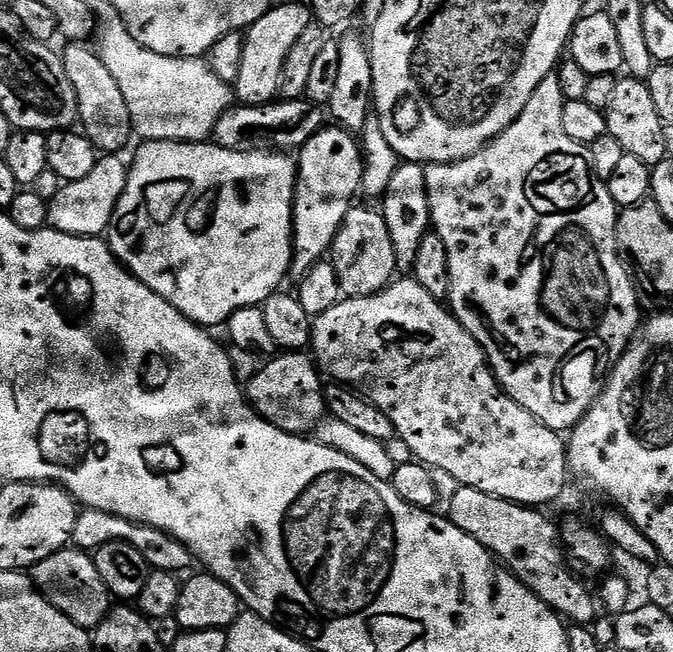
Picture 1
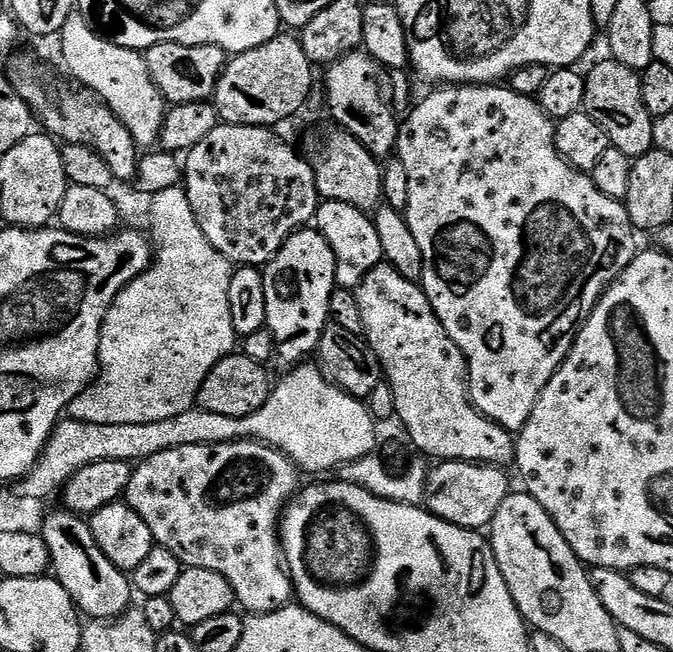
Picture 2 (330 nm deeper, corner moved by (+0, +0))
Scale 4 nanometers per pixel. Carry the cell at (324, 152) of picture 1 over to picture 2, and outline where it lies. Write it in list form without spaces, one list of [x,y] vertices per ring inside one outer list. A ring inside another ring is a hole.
[[[315,227],[302,228],[284,243],[282,250],[278,250],[269,264],[263,265],[262,271],[266,290],[266,327],[276,339],[275,359],[288,364],[284,366],[299,365],[311,357],[308,356],[311,352],[313,355],[319,349],[322,334],[330,323],[331,296],[338,287],[334,250],[330,250],[330,242],[326,242],[324,235]]]

